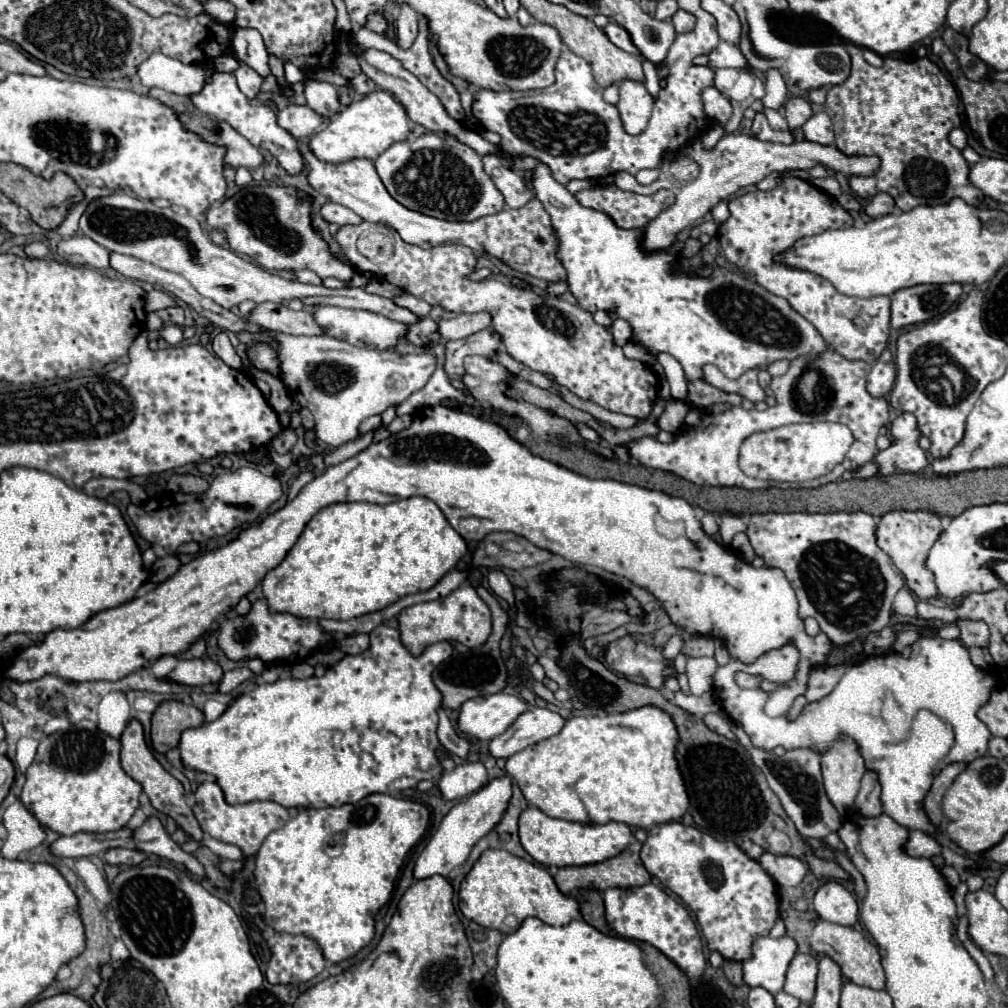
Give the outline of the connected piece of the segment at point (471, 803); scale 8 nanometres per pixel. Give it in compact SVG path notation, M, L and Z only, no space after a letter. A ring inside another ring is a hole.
M498 777L498 779L490 781L488 785L484 785L480 791L476 791L474 795L470 795L468 799L454 805L450 809L450 813L442 819L438 831L428 841L428 845L424 847L420 857L416 859L414 879L426 879L432 875L448 877L448 873L454 867L462 865L468 859L474 843L480 837L484 837L484 833L490 833L496 827L496 821L500 821L500 817L504 815L504 809L508 805L510 797L512 797L512 781L508 777Z

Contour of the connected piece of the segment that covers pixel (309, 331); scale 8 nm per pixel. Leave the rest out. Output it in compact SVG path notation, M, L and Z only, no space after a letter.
M260 303L248 315L248 321L276 333L286 335L324 335L324 329L312 321L310 311L292 311L276 303Z

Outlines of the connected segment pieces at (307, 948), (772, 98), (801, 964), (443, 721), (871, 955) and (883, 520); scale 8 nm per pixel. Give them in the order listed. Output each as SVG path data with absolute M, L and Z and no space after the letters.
M274 933L268 939L268 947L270 947L270 963L266 969L266 979L268 983L306 983L310 979L314 979L326 965L326 959L322 955L322 949L316 945L314 939L310 937L288 937L290 933Z
M770 69L766 73L766 95L762 99L764 107L780 109L786 103L786 97L788 97L788 89L784 85L782 75L776 69Z
M796 953L786 971L784 991L798 997L802 1003L810 1003L816 991L816 957L808 953Z
M438 709L438 717L440 717L440 727L438 727L438 737L440 737L440 743L442 747L452 753L452 755L458 755L460 759L466 759L468 757L468 751L470 751L470 743L462 737L456 735L456 731L452 729L452 723L446 715L444 709Z
M818 919L814 929L812 929L808 943L816 953L826 955L834 963L838 963L840 969L842 969L842 975L848 977L850 981L864 985L864 987L870 987L870 989L884 989L886 977L884 977L884 969L882 969L882 963L880 963L878 949L872 941L868 941L854 927L844 927L844 925L836 925L836 923L828 923L824 919Z
M890 511L878 519L878 547L890 555L894 565L902 571L906 577L906 585L918 599L932 599L938 595L936 583L932 573L924 569L924 557L928 555L928 549L934 545L936 537L940 535L942 521L938 515L930 511Z

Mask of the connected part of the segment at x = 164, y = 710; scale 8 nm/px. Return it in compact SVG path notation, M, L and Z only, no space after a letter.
M162 701L152 713L152 747L174 749L178 745L180 733L188 727L200 727L204 715L194 705L184 705L180 701Z

